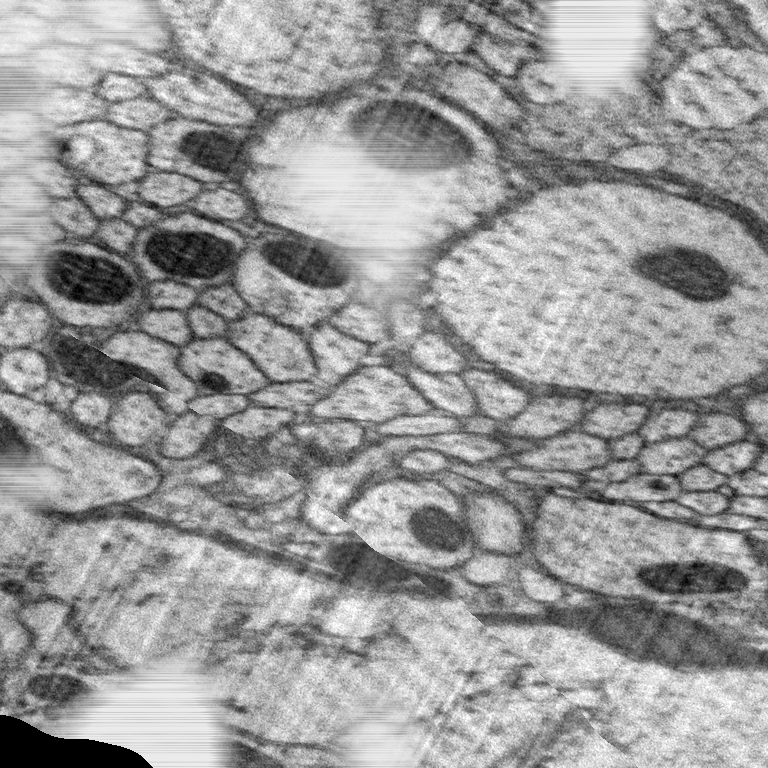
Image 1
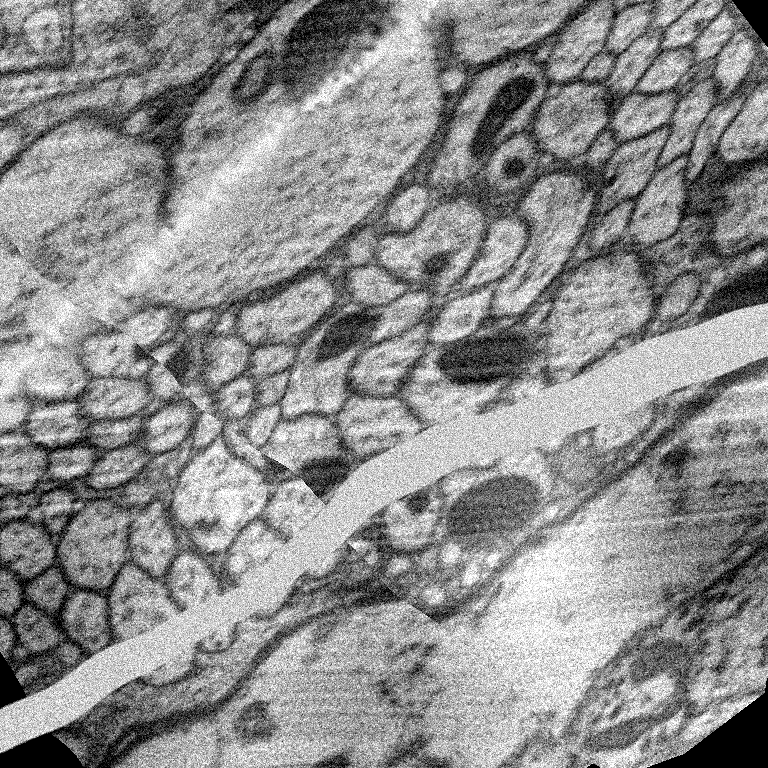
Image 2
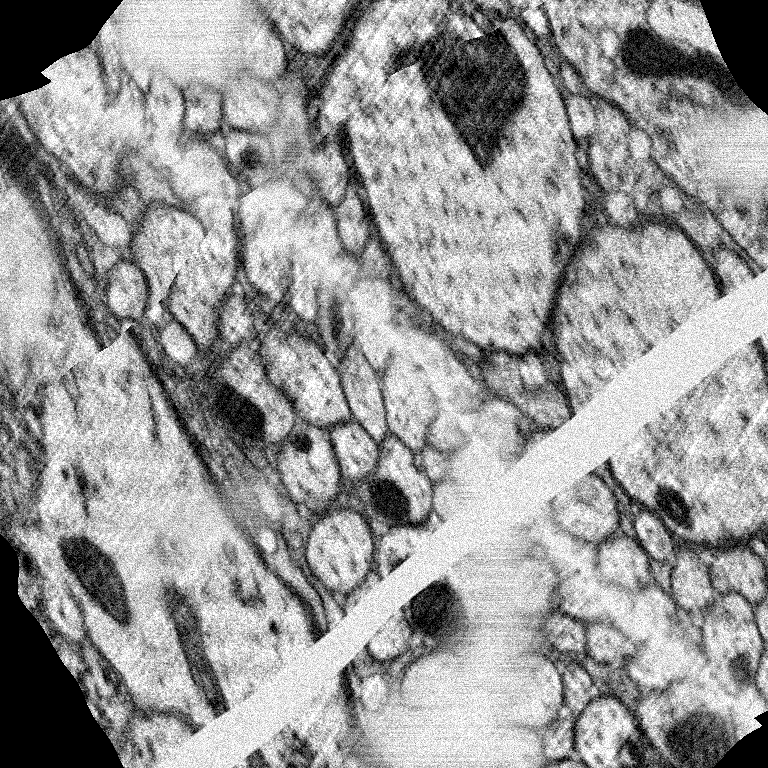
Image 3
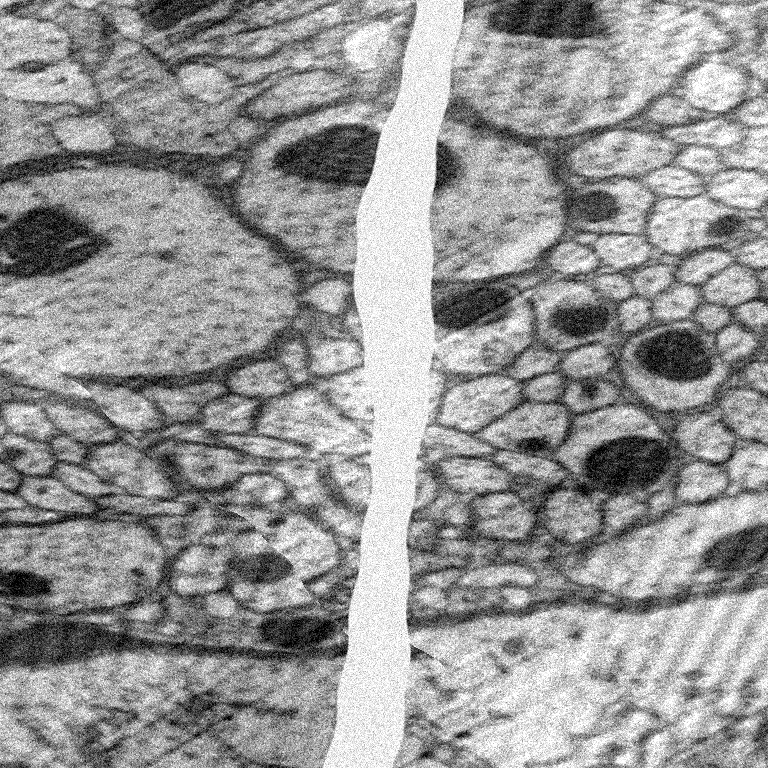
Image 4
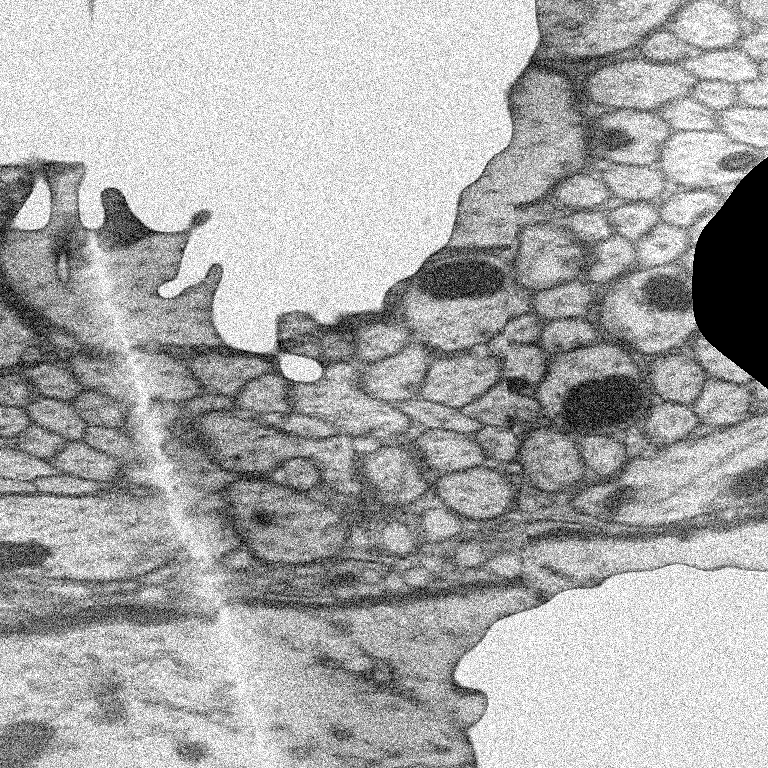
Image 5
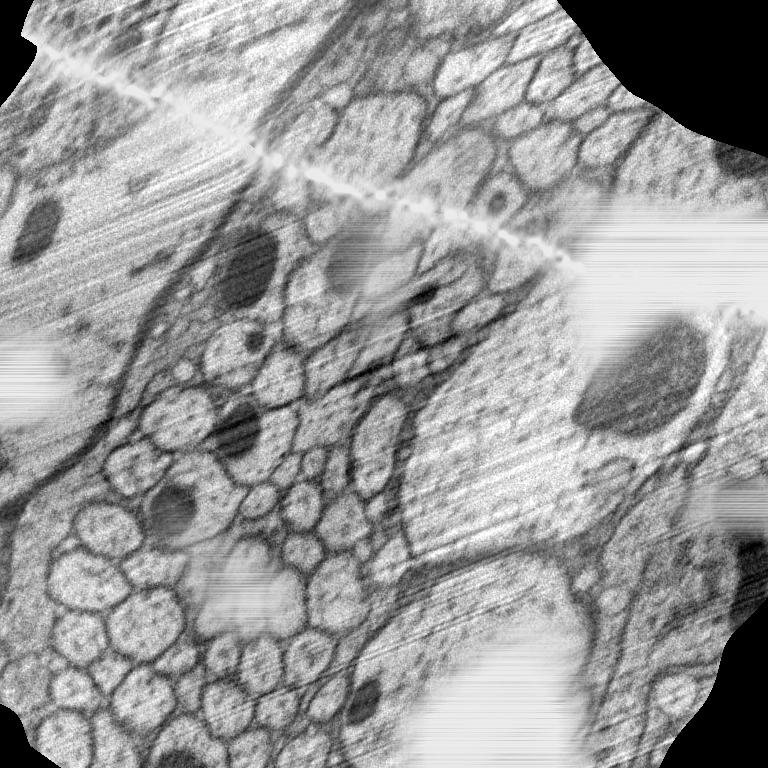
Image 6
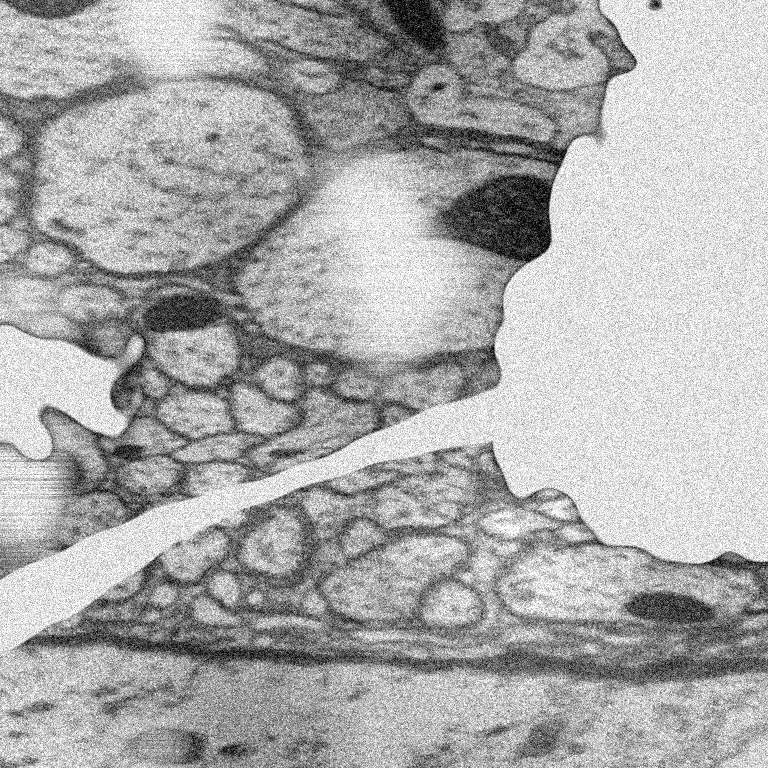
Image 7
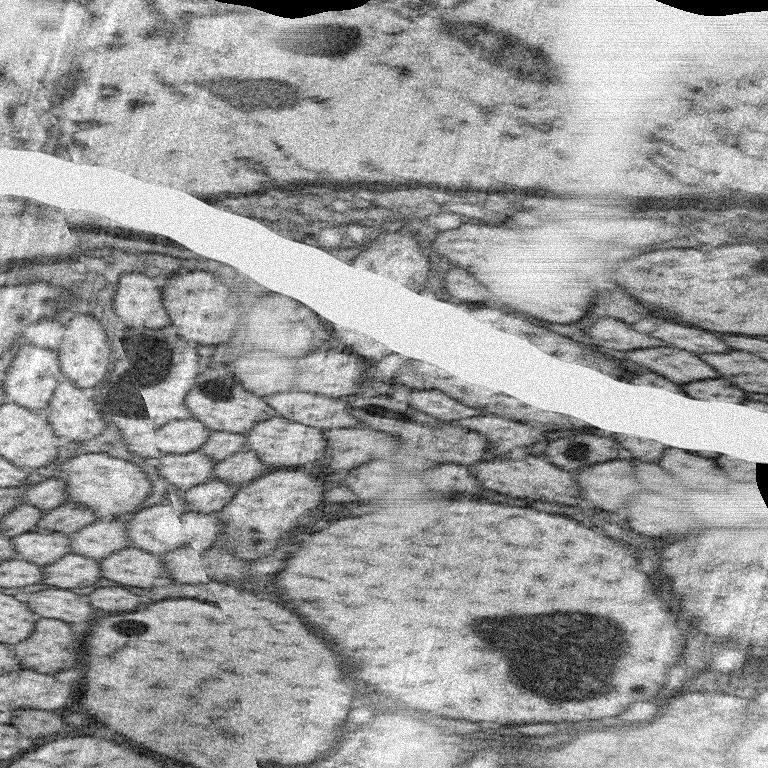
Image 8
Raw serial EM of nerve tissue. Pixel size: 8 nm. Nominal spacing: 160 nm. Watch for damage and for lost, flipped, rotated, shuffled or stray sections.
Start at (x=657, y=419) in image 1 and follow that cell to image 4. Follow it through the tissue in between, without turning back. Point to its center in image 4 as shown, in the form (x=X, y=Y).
(x=22, y=419)

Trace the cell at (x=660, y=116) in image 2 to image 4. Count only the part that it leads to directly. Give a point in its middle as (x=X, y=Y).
(x=2, y=476)

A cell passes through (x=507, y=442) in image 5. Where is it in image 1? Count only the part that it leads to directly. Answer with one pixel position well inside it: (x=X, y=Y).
(x=219, y=406)

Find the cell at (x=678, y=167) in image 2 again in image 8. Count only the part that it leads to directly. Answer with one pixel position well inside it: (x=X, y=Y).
(x=694, y=340)

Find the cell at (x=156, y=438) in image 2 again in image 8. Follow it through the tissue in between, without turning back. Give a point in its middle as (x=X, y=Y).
(x=109, y=486)

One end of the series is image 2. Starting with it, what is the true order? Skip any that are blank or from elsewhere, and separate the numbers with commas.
2, 6, 3, 8, 7, 5, 4, 1

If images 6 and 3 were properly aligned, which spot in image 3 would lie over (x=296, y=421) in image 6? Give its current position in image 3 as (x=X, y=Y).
(x=382, y=435)

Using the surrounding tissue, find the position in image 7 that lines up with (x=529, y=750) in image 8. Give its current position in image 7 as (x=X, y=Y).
(x=474, y=124)

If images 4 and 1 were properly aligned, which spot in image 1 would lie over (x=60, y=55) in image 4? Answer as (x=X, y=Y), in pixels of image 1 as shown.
(x=688, y=80)

